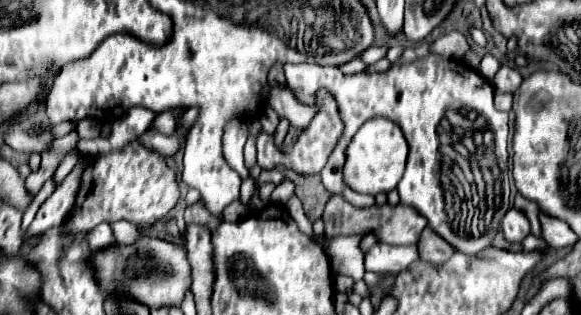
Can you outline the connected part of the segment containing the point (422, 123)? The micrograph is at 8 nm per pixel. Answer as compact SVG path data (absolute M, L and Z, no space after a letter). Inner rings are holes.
M429 55L423 59L417 59L407 65L393 65L385 73L361 73L361 75L343 75L337 67L321 67L321 65L285 65L285 77L287 85L293 93L293 97L303 105L314 106L315 95L318 89L327 89L337 99L337 109L341 111L341 121L345 123L345 131L333 149L333 155L329 155L327 165L321 171L323 187L333 193L341 195L345 201L349 201L353 207L367 208L375 204L375 197L355 193L351 187L345 185L341 167L345 163L345 147L351 143L353 135L359 131L359 127L371 119L371 117L387 117L395 121L401 129L409 145L409 154L403 179L399 181L399 197L401 205L417 209L419 215L423 215L429 223L429 227L445 237L449 245L453 245L461 253L479 253L485 247L491 245L495 233L499 227L489 227L493 223L493 215L505 207L505 187L509 187L509 168L507 155L507 121L509 113L501 113L493 105L493 85L483 79L475 69L467 69L465 63L457 59L445 59L441 55ZM461 107L469 107L469 111L477 111L477 115L485 115L489 119L489 127L493 127L493 141L497 143L497 156L499 166L499 179L497 183L491 183L491 187L485 189L485 193L479 193L477 207L461 207L461 205L449 205L441 191L441 155L439 152L439 136L437 127L443 119L445 111ZM445 211L461 211L463 217L449 219Z

